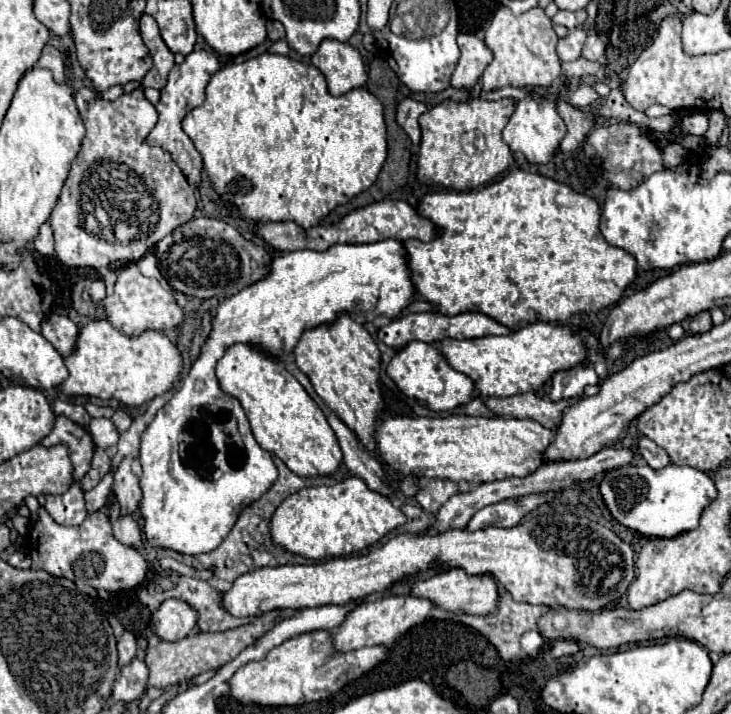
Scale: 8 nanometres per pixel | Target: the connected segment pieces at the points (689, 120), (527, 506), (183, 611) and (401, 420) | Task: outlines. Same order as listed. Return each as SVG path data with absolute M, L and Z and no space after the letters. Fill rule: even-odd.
M702 113L686 115L686 117L682 119L682 125L684 125L686 133L698 135L698 137L704 137L704 133L708 131L708 119L706 119Z
M546 493L546 495L534 495L534 497L522 497L522 499L506 499L494 505L486 505L480 511L472 515L472 519L466 525L466 531L478 531L478 529L488 529L488 527L514 527L520 523L524 513L536 509L538 505L552 501L556 493Z
M166 599L152 615L152 629L164 641L178 641L194 631L198 611L180 599Z
M450 415L450 417L388 417L378 421L376 427L376 441L378 441L378 459L388 463L394 471L402 473L402 475L420 475L420 477L428 477L428 479L450 479L454 483L458 481L468 481L468 483L490 483L490 481L498 481L498 479L508 479L508 477L526 477L530 473L534 473L538 467L544 465L544 451L546 447L554 441L556 433L552 429L542 427L538 421L534 419L514 419L514 417L470 417L470 415Z

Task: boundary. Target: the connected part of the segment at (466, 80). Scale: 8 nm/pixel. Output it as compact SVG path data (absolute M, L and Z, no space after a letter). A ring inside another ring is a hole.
M460 33L458 35L460 59L456 63L456 71L452 73L450 85L456 89L470 89L478 83L482 71L492 61L492 51L480 41L476 35Z

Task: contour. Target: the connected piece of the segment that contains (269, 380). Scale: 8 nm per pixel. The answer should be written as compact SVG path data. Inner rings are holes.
M232 345L216 367L218 381L226 393L236 397L250 421L258 445L278 455L298 477L328 477L342 463L342 449L322 409L304 387L274 359L248 345Z

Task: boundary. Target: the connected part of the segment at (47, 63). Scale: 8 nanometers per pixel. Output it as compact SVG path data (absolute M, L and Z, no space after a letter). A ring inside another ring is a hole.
M47 44L44 46L42 55L40 55L40 61L36 65L42 67L42 69L50 69L56 83L61 84L66 81L63 70L63 55L52 45Z

